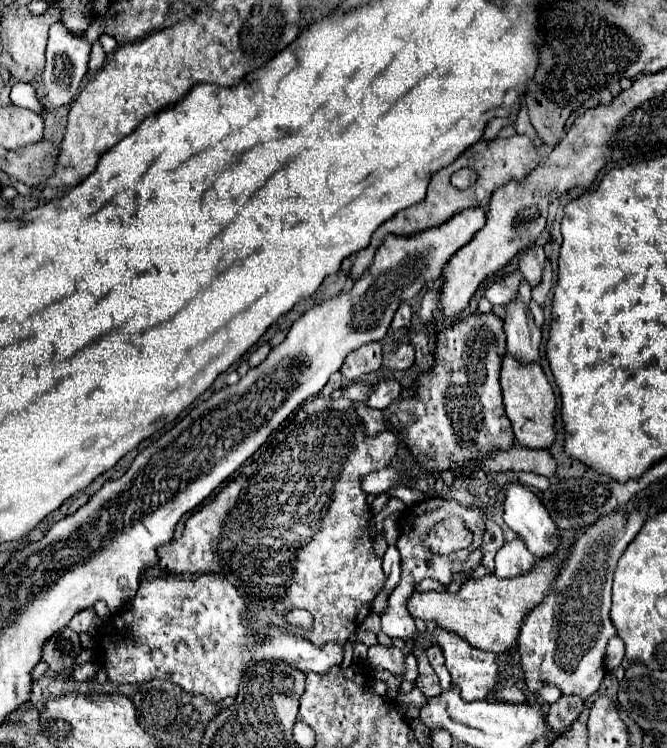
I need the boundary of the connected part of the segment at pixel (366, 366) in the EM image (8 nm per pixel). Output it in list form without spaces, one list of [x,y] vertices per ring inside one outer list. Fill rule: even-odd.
[[[369,342],[361,346],[357,352],[351,352],[345,358],[345,364],[341,366],[341,374],[345,380],[355,382],[363,374],[379,370],[383,364],[383,354],[381,354],[381,344],[379,342]]]

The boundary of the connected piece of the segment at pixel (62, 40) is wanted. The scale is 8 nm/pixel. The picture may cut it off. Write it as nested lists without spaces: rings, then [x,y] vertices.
[[[55,22],[49,28],[49,44],[47,44],[47,62],[41,72],[41,76],[33,82],[37,90],[43,90],[41,104],[45,112],[53,112],[63,104],[71,104],[79,92],[79,84],[83,76],[87,74],[87,62],[89,62],[91,46],[83,40],[83,36],[69,36],[69,30],[63,26],[63,22]]]

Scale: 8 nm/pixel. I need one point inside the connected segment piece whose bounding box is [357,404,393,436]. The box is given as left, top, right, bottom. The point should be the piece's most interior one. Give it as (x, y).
(375, 422)

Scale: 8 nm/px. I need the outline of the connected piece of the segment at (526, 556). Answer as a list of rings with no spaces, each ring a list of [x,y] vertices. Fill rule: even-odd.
[[[521,538],[505,542],[495,556],[495,576],[497,578],[515,578],[533,568],[537,558],[527,550]]]

